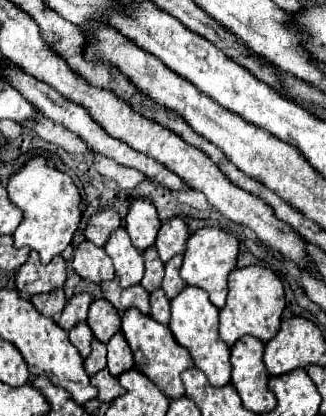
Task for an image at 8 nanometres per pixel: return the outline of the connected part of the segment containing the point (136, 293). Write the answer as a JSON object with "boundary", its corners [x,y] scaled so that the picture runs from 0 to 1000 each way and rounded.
{"boundary":[[[353,668],[340,678],[316,678],[310,697],[316,697],[316,716],[334,721],[365,750],[383,750],[396,740],[420,740],[433,755],[463,755],[457,707],[433,688],[371,692],[371,683]]]}

